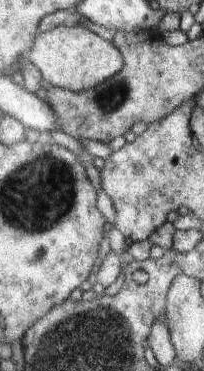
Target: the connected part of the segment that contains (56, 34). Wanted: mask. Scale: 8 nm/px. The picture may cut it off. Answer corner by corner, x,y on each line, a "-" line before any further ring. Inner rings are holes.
80,25
54,27
46,32
42,30
31,51
27,53
27,59
53,87
72,92
91,90
101,81
116,76
124,68
120,51
111,42

